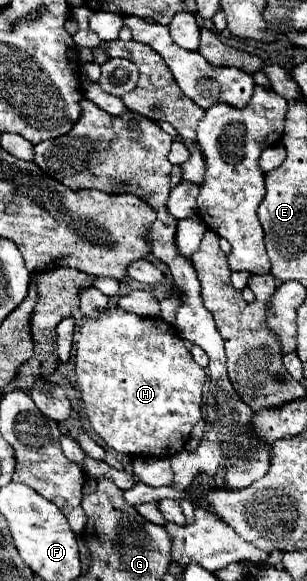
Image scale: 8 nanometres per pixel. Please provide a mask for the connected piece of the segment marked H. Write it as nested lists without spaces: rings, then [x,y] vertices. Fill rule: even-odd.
[[[119,307],[105,309],[101,317],[87,319],[81,325],[75,347],[75,385],[81,391],[91,427],[111,449],[133,457],[171,457],[183,451],[193,427],[201,421],[205,369],[193,361],[173,325],[159,317],[139,317]]]

